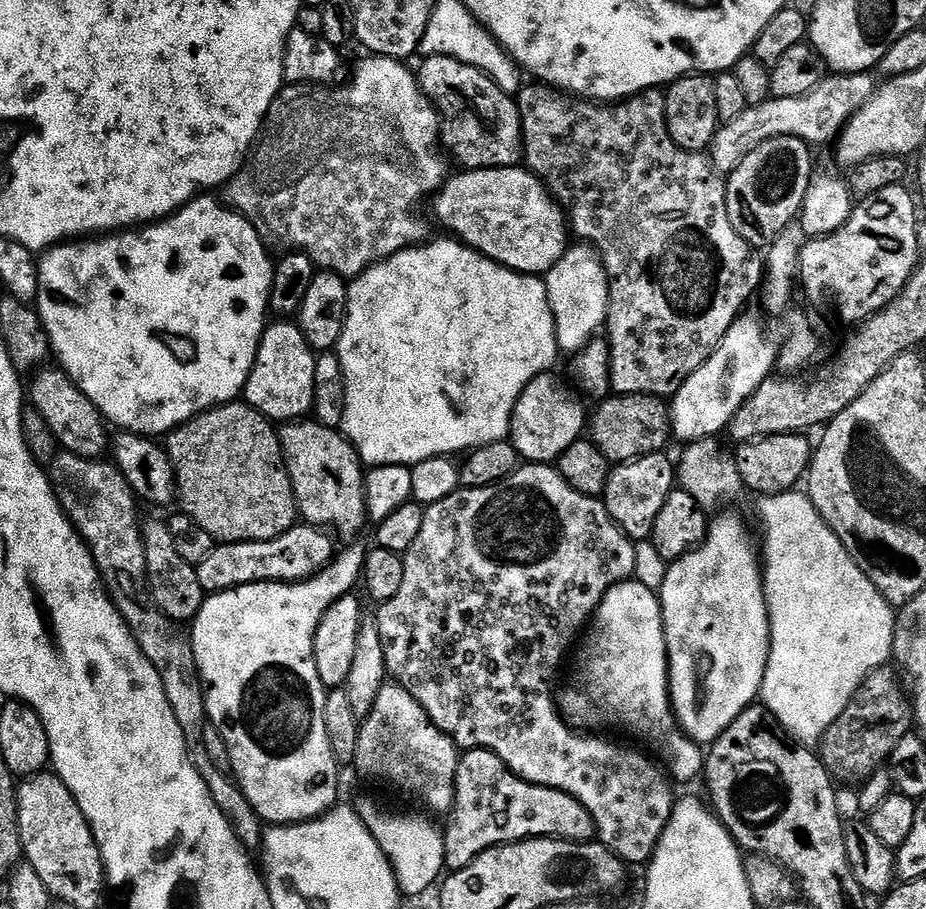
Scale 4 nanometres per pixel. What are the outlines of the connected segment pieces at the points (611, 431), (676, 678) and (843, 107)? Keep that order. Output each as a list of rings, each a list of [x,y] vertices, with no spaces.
[[[630,392],[627,394],[612,394],[599,401],[600,409],[590,416],[590,438],[600,447],[602,454],[606,454],[609,461],[623,462],[636,460],[651,452],[664,452],[667,449],[668,436],[673,435],[674,424],[670,419],[670,408],[661,397],[646,396],[643,392]]]
[[[728,512],[711,521],[708,525],[708,533],[700,547],[692,552],[687,552],[681,560],[673,560],[667,565],[668,573],[664,581],[658,587],[660,604],[664,608],[664,633],[666,634],[666,646],[668,647],[668,681],[670,683],[670,695],[676,717],[680,726],[701,746],[710,746],[718,737],[738,718],[738,714],[745,712],[748,707],[761,695],[764,686],[764,675],[768,665],[768,655],[772,649],[772,622],[768,615],[768,599],[764,596],[765,578],[762,571],[762,560],[758,555],[758,544],[752,541],[744,520],[734,513]]]
[[[869,71],[833,73],[805,96],[773,97],[761,104],[749,105],[725,125],[724,134],[718,134],[712,141],[710,155],[716,167],[722,174],[730,174],[754,146],[781,135],[797,136],[813,146],[830,143],[873,93],[876,80],[871,76]]]

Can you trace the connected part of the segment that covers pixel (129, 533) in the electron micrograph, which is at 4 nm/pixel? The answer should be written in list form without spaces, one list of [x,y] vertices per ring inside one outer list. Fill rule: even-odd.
[[[64,450],[51,461],[50,479],[59,496],[64,511],[69,517],[74,518],[78,531],[88,541],[96,563],[100,565],[101,573],[108,574],[115,562],[116,556],[111,550],[115,544],[128,540],[124,548],[128,553],[124,556],[120,568],[110,576],[110,592],[114,597],[117,607],[120,608],[128,627],[140,649],[148,655],[148,661],[160,672],[160,677],[166,690],[166,698],[170,702],[178,722],[182,726],[182,734],[188,743],[188,750],[196,768],[202,774],[214,802],[232,823],[245,848],[259,849],[264,842],[265,825],[257,812],[252,809],[251,802],[244,797],[244,791],[239,783],[206,750],[205,729],[208,723],[208,702],[203,680],[196,665],[196,655],[192,649],[192,641],[186,635],[179,623],[160,610],[152,601],[152,594],[148,587],[148,563],[144,557],[144,541],[142,536],[142,515],[136,505],[137,493],[133,492],[127,478],[123,476],[115,463],[103,464],[100,458],[80,456],[77,452]],[[101,508],[104,512],[112,512],[112,520],[96,520],[96,511]],[[224,771],[226,773],[224,773]],[[228,776],[229,777],[228,777]]]

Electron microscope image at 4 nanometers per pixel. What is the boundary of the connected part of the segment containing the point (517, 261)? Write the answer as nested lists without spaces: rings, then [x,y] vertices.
[[[509,166],[473,167],[473,172],[449,175],[431,201],[432,212],[449,228],[453,237],[459,238],[469,248],[489,256],[497,264],[505,264],[516,272],[547,274],[570,247],[570,224],[561,201],[550,191],[537,173],[527,167]]]

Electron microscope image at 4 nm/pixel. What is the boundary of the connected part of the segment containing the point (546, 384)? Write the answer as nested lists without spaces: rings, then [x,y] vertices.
[[[551,373],[535,376],[519,396],[512,411],[509,443],[515,446],[517,455],[529,463],[553,463],[585,433],[588,424],[587,411],[570,400]]]

